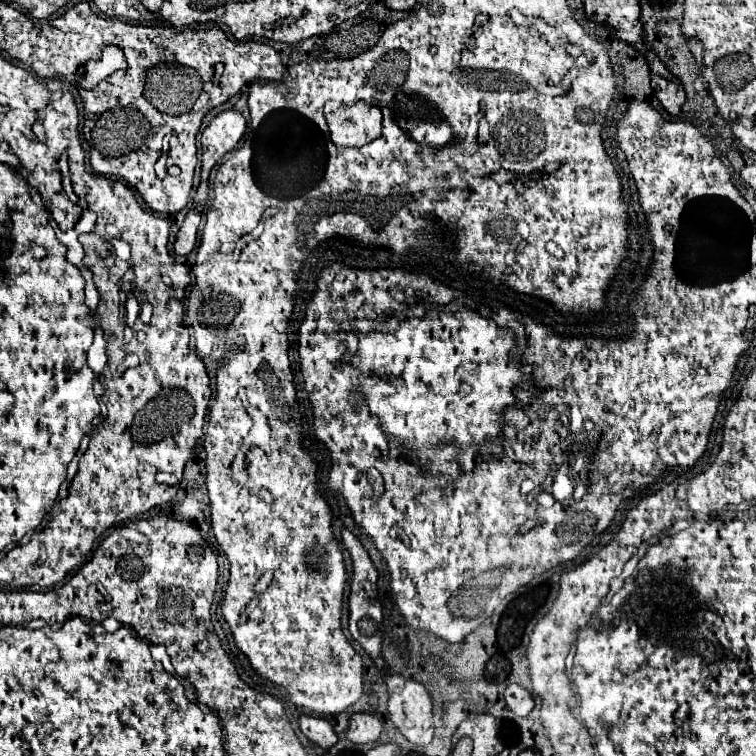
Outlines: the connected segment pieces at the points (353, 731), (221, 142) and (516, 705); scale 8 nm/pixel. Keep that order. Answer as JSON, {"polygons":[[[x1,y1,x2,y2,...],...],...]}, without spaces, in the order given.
{"polygons":[[[355,713,349,721,347,739,353,743,375,743,379,739,383,725,381,721,371,713]],[[229,109,229,111,221,111,219,115,215,115,211,119,211,123,205,127,203,135,201,135,201,147,203,147,203,161,201,161,201,185,199,185,199,198,203,197,203,202,198,204,205,205,208,197,207,192,201,192,201,189,205,191,207,186,207,179,209,179,209,171,213,169,213,165,225,155,229,153,237,143,239,139,243,137,245,133,245,117,235,111,235,109]],[[515,683,505,689,505,701,507,701,509,709,511,709,515,715,521,715,521,717,529,715,531,709,535,707,533,695,531,695,525,687,515,685]]]}

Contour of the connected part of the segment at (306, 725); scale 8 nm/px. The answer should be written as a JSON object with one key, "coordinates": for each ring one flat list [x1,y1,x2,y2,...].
{"coordinates":[[299,717,299,729,307,735,309,741,317,743,319,747,333,747,337,743,337,733,333,731,333,725,323,717]]}

